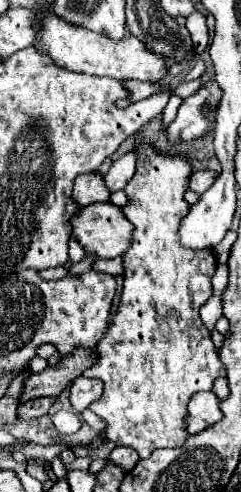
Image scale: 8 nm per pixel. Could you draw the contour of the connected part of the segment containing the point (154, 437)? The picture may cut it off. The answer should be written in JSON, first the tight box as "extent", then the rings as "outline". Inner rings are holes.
{"extent":[85,147,225,459],"outline":[[[151,147],[137,149],[137,173],[125,185],[129,205],[123,207],[125,217],[135,225],[133,245],[123,255],[125,283],[117,315],[109,325],[107,335],[97,343],[99,361],[87,369],[85,377],[97,377],[105,389],[99,401],[89,409],[107,421],[105,435],[123,447],[133,447],[141,459],[147,459],[157,447],[181,447],[187,439],[185,417],[187,403],[199,391],[211,391],[217,377],[225,377],[225,367],[215,353],[211,333],[199,319],[201,305],[211,297],[211,277],[217,267],[213,251],[189,251],[179,245],[179,221],[187,215],[189,205],[183,201],[191,175],[191,165],[185,157],[163,157]]]}

